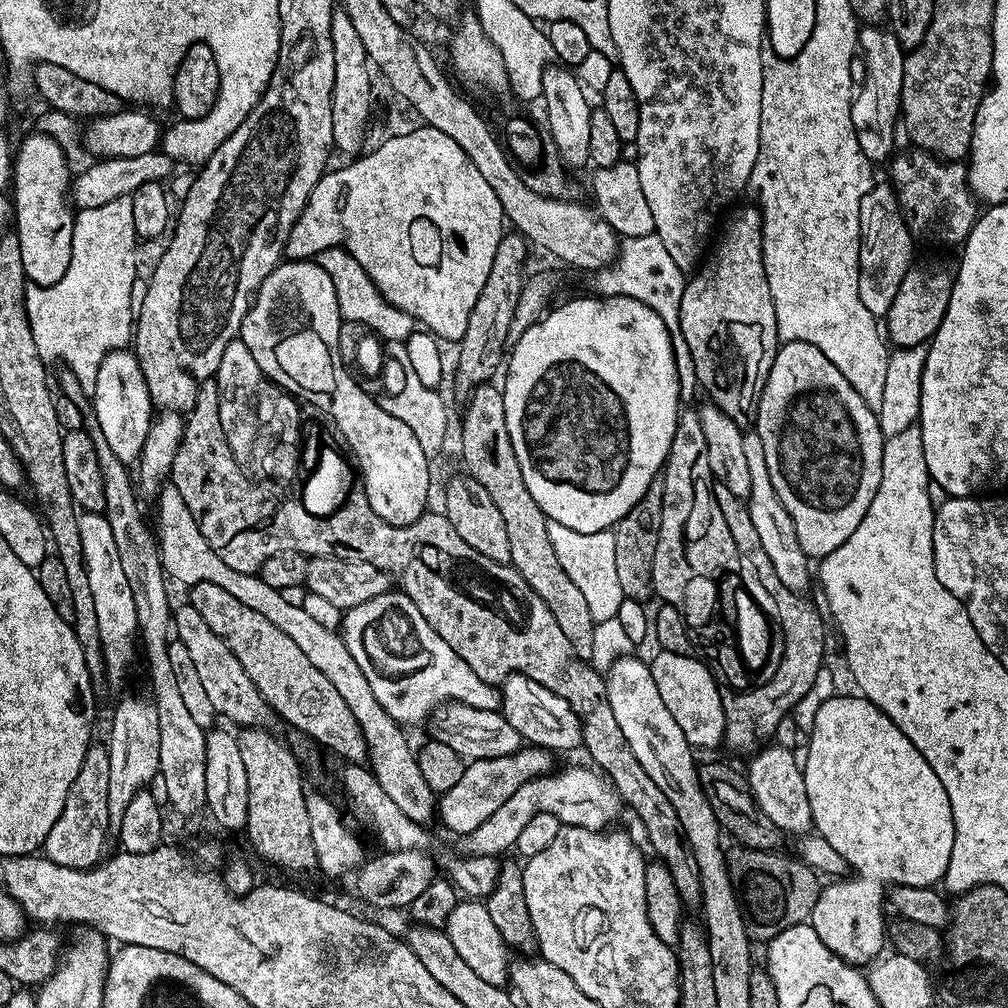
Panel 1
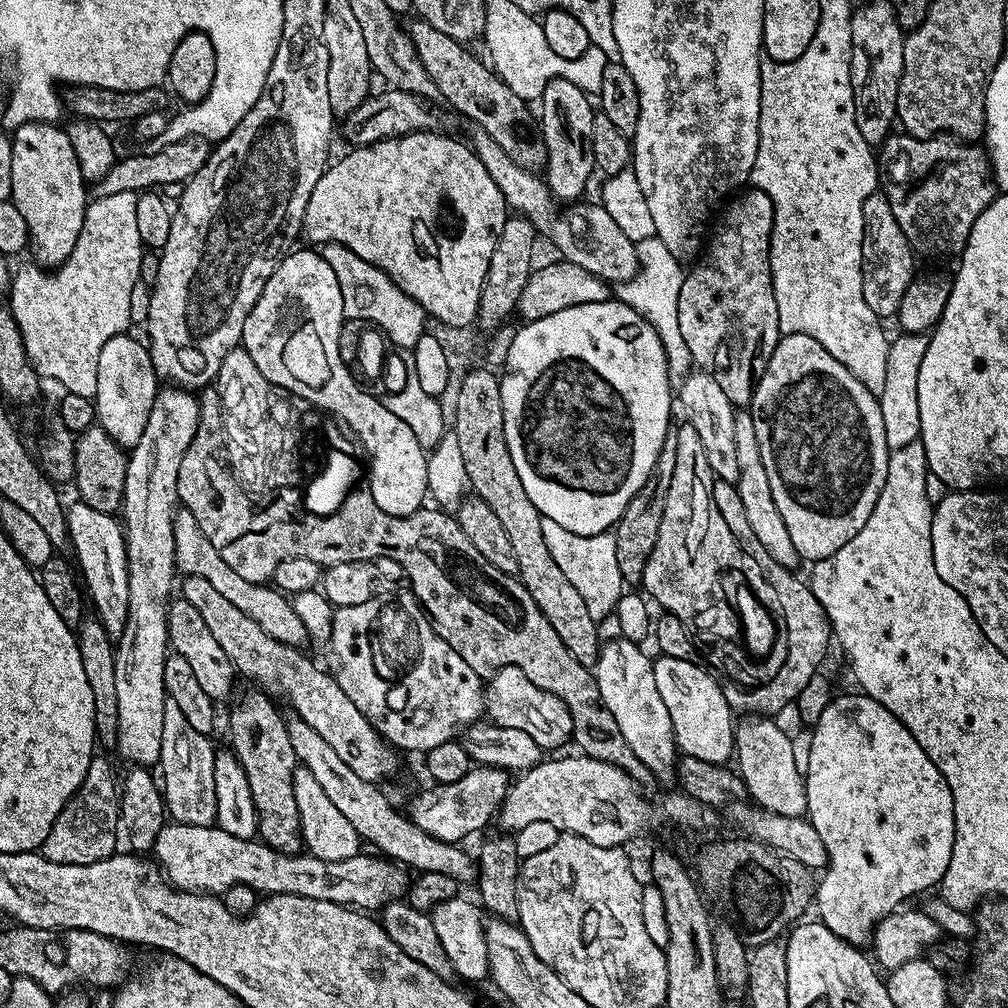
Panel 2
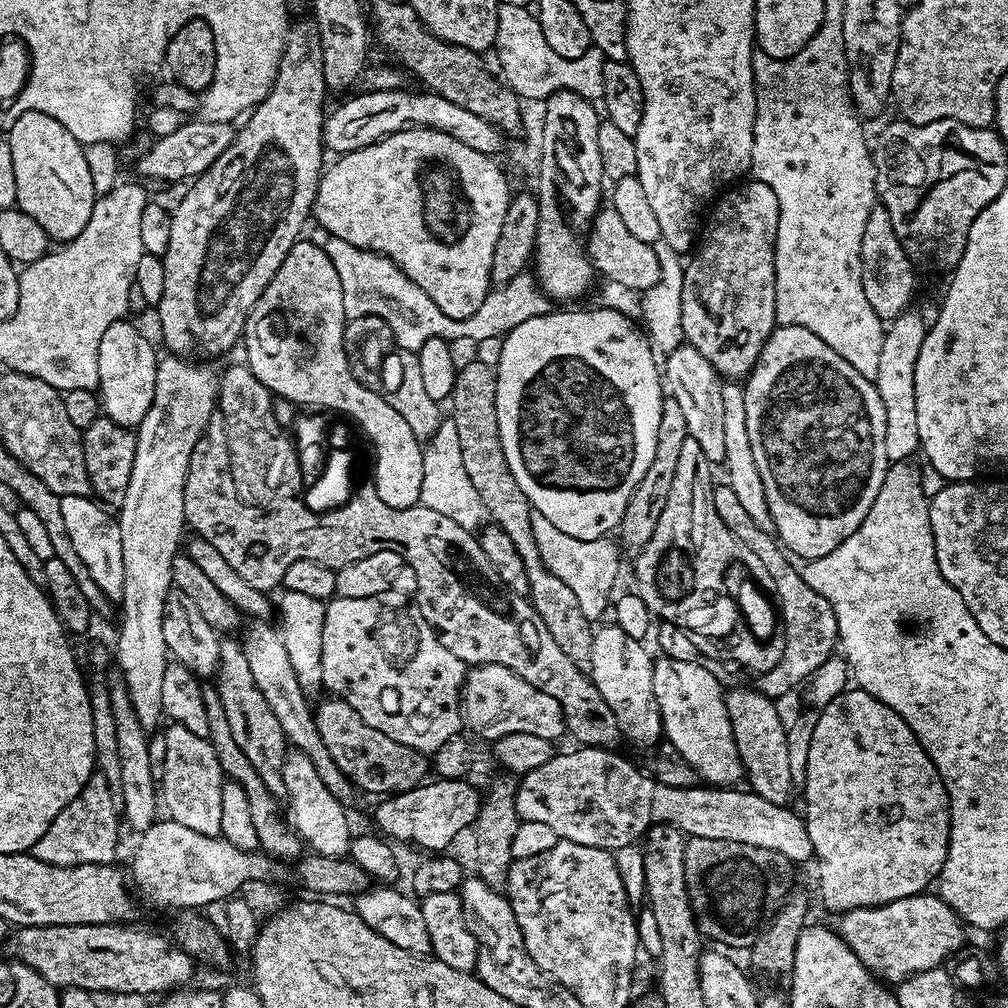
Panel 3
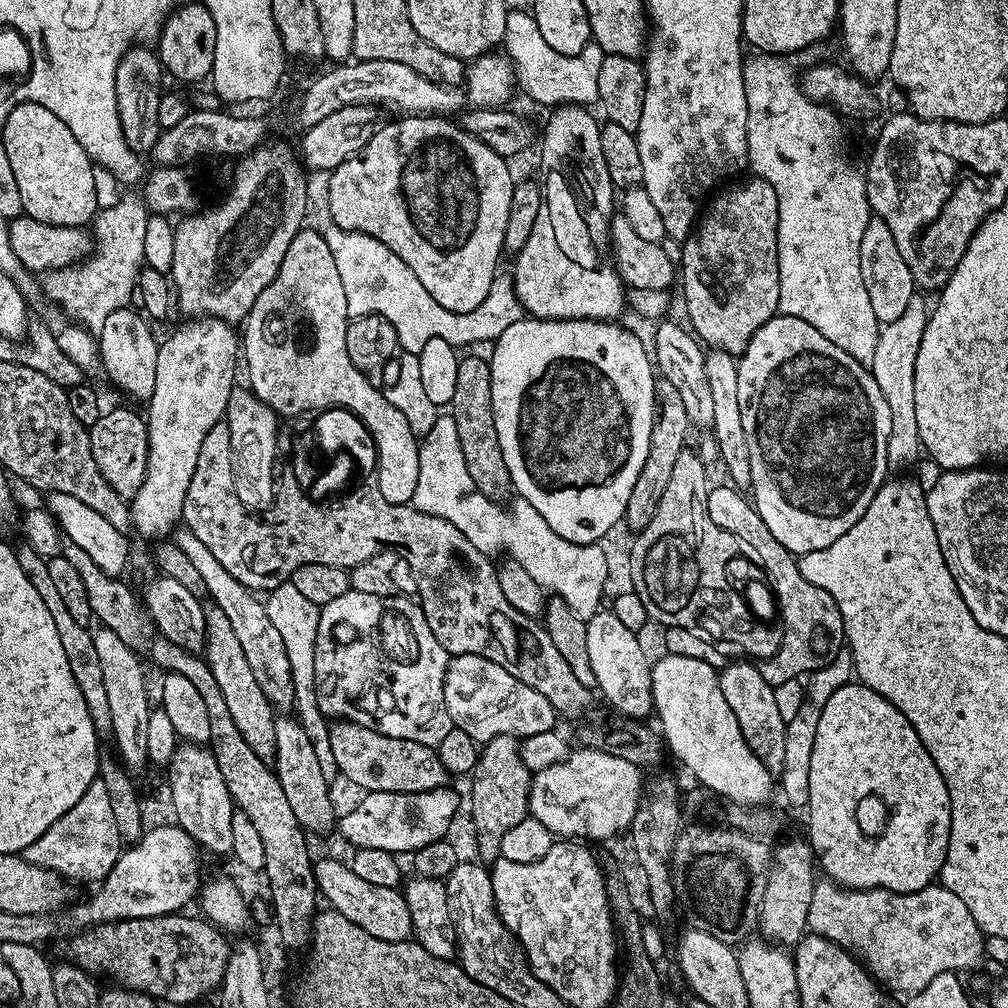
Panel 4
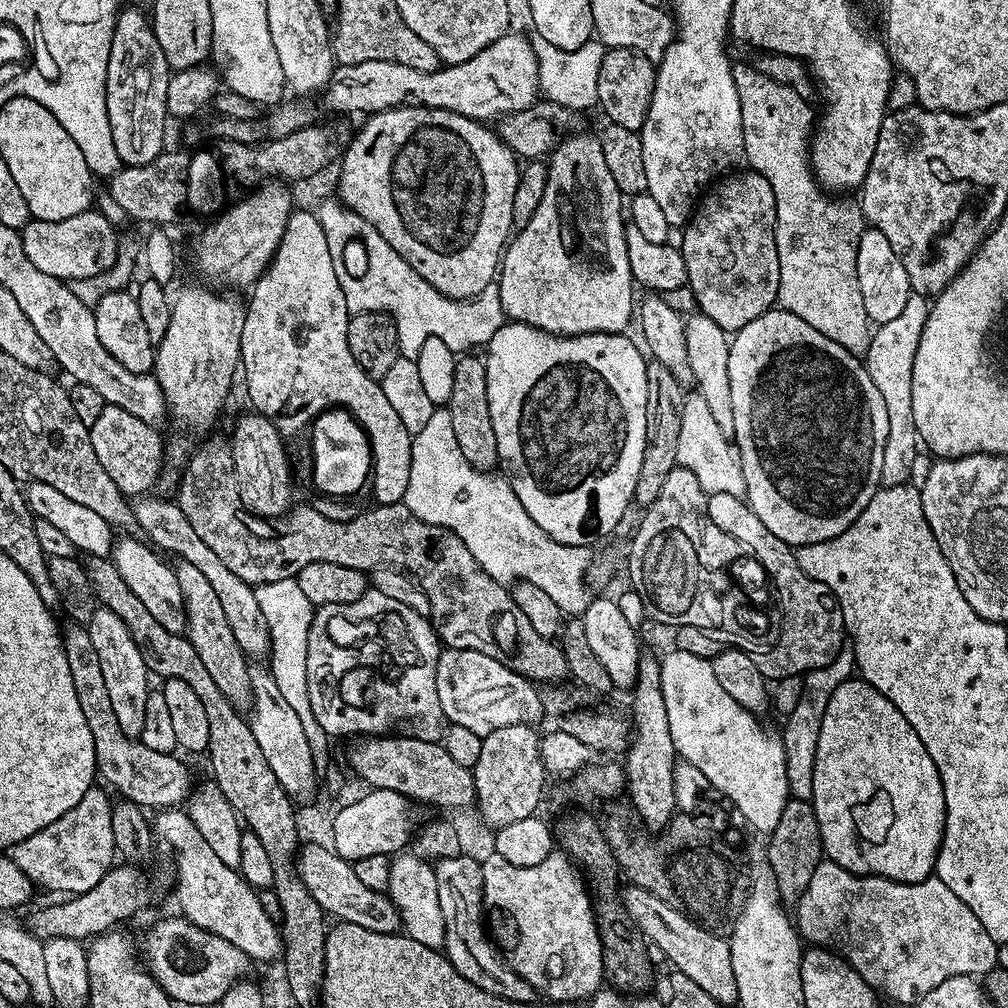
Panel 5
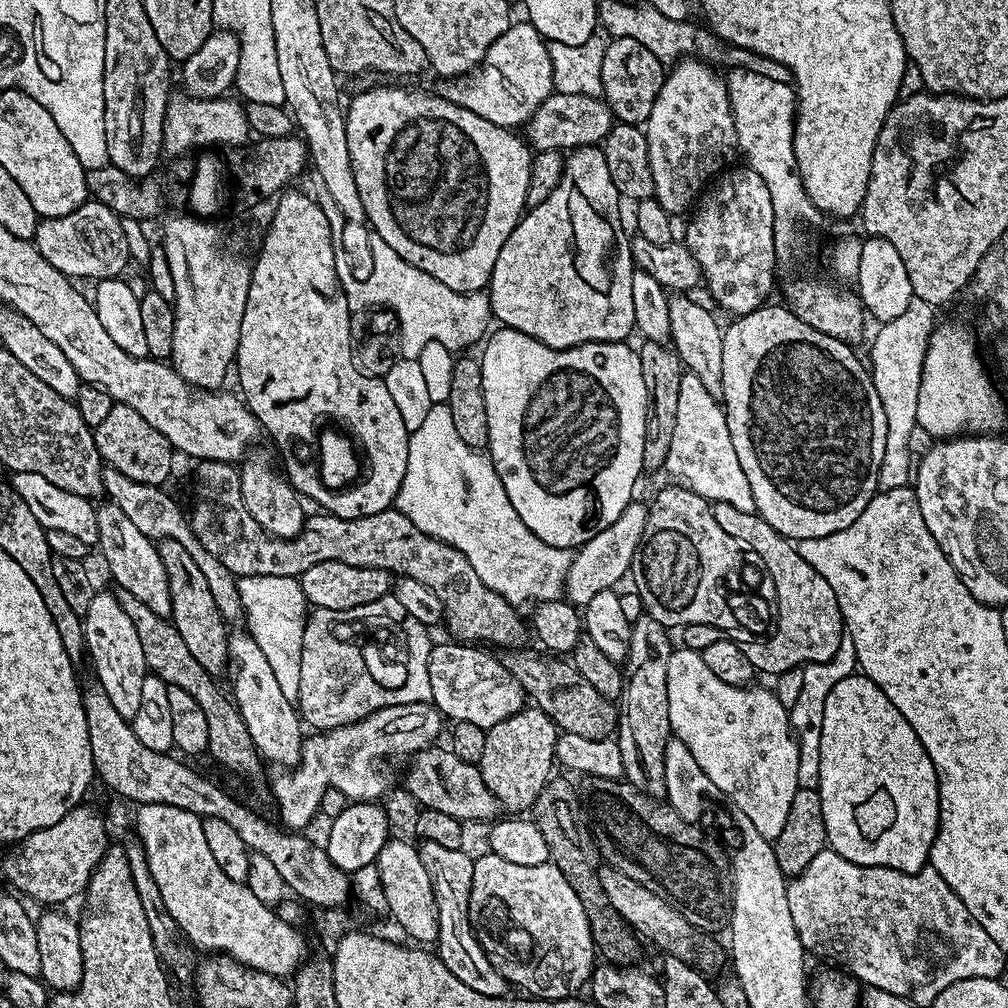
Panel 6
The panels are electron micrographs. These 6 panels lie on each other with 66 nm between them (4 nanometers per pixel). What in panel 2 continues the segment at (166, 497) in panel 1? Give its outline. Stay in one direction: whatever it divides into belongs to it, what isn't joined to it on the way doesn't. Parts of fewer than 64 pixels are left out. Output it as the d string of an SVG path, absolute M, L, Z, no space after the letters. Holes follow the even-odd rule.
M177 507L172 521L174 522L174 558L177 569L184 576L206 578L206 582L211 582L229 602L238 606L242 614L250 614L250 618L254 618L254 622L258 622L258 626L262 626L262 630L266 630L266 634L270 634L278 642L293 646L304 646L309 643L306 626L302 626L302 618L298 618L291 599L285 593L268 584L246 582L246 578L234 574L234 570L230 570L226 562L222 562L222 554L218 554L218 550L210 546L210 538L202 534L198 522L194 522L194 514L190 514L188 508Z

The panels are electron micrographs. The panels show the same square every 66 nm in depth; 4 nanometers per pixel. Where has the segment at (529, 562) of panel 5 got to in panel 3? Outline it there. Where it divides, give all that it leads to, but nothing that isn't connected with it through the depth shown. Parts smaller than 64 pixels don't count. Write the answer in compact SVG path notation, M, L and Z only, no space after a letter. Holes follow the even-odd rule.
M450 418L441 419L438 430L423 445L423 450L420 503L430 510L438 510L438 514L446 514L446 518L454 518L458 526L469 530L479 529L486 520L484 503L478 490L474 490L474 482L470 482L470 474L466 474L466 466L462 466L458 429ZM538 511L532 513L532 529L534 530L534 542L538 542L538 554L542 554L544 565L554 574L558 574L558 578L562 578L562 582L566 582L566 586L570 586L570 590L574 590L574 595L578 598L578 606L582 606L582 614L586 614L586 618L590 621L599 621L599 616L604 611L609 611L610 598L608 602L608 595L611 594L612 587L616 584L616 575L620 572L621 553L618 551L617 545L615 543L612 545L611 539L608 538L598 540L570 538L570 534L562 534L562 530L558 530L558 526L554 526L550 522L550 518L546 518Z

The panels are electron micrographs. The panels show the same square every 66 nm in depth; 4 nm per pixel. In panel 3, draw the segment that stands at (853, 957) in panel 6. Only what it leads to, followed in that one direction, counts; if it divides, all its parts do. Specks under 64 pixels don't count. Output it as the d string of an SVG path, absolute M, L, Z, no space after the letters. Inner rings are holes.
M926 895L898 898L889 904L839 913L835 931L877 980L899 985L914 974L941 967L948 957L965 947L965 925L955 910L939 895Z

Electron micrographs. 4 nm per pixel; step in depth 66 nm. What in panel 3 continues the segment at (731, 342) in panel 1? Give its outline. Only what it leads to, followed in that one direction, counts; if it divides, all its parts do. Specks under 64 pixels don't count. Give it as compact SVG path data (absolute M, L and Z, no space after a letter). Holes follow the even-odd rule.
M748 178L729 187L711 205L706 224L709 224L712 229L702 236L698 247L691 253L692 261L687 261L683 265L681 324L684 339L687 344L694 346L694 350L698 350L698 354L702 354L702 358L706 358L706 362L710 362L710 366L715 368L721 377L747 377L760 357L762 346L768 341L768 335L778 327L776 323L776 231L779 213L778 198L774 195L774 190L766 186L766 182Z

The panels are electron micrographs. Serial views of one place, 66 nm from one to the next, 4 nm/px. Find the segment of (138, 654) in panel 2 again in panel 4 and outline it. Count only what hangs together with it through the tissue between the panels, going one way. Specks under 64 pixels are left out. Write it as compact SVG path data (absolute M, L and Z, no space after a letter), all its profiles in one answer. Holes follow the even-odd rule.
M188 318L183 321L185 324L181 326L180 329L177 330L173 336L168 336L165 340L162 340L162 343L158 347L158 374L154 378L154 390L152 391L152 397L146 402L146 408L148 408L148 412L146 411L146 423L148 426L148 457L146 458L146 476L142 478L142 486L138 486L138 494L133 498L130 502L131 505L131 514L132 514L132 527L134 529L135 535L140 536L160 536L156 538L164 538L164 536L173 531L177 527L178 521L184 515L184 503L186 502L186 490L190 486L190 478L194 478L194 466L198 466L198 450L202 450L202 441L206 438L206 434L210 434L210 426L214 426L215 424L221 423L224 420L224 411L228 409L228 402L230 400L230 394L232 393L234 385L237 383L236 380L236 360L238 364L238 332L233 325L229 324L227 320L217 320L215 318Z

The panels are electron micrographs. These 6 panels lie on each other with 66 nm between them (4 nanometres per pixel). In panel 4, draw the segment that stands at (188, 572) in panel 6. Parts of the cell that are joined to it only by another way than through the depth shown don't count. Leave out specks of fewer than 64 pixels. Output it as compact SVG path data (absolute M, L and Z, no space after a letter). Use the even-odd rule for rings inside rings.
M215 606L204 609L204 650L203 658L210 666L210 674L222 690L226 707L234 718L234 726L242 738L250 745L250 750L258 754L258 758L271 761L276 754L276 722L271 702L262 694L262 686L258 686L258 678L250 671L246 662L246 654L242 654L242 646L234 634L234 626L230 626L230 618L222 614L222 610Z

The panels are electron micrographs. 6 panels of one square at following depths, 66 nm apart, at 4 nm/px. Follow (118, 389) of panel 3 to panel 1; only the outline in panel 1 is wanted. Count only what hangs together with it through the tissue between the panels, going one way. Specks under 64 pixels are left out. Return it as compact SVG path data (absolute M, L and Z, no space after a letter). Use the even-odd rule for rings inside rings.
M135 351L111 352L106 357L98 370L96 390L91 393L90 400L92 412L96 415L93 416L94 423L102 430L106 446L114 450L114 454L124 465L135 465L146 446L146 434L154 419L154 405Z

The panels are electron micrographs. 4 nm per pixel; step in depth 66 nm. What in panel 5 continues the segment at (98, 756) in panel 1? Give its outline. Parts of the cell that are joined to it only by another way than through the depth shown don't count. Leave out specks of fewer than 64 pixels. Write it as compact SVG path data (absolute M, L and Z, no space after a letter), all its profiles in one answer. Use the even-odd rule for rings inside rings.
M99 787L88 788L86 794L82 794L81 800L78 801L78 806L70 806L70 810L62 814L62 818L38 830L38 834L30 834L30 838L18 842L10 850L14 866L18 866L18 870L22 870L22 874L26 874L37 889L49 888L52 892L64 892L60 894L79 894L98 886L98 882L102 882L104 875L114 866L118 856L111 822L114 800L103 787Z

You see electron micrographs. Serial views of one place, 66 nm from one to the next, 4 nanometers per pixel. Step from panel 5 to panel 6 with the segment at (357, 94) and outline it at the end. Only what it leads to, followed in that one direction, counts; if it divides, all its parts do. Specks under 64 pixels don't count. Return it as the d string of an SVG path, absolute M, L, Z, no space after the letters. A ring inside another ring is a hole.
M509 23L490 50L486 50L482 63L465 75L445 79L438 88L439 95L478 114L478 118L486 118L486 122L494 122L494 126L519 129L519 124L527 125L538 106L554 91L554 66L548 45L549 41L538 34L533 24Z

